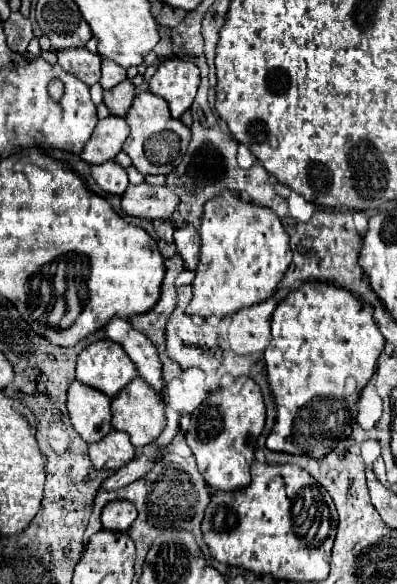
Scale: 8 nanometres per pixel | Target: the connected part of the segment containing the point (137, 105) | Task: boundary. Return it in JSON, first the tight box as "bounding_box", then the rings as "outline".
{"bounding_box":[124,92,190,174],"outline":[[[142,92],[134,98],[132,108],[126,114],[130,136],[124,142],[124,152],[132,158],[134,168],[140,174],[170,174],[182,160],[182,146],[190,144],[190,128],[176,118],[170,118],[168,102],[152,92]]]}

